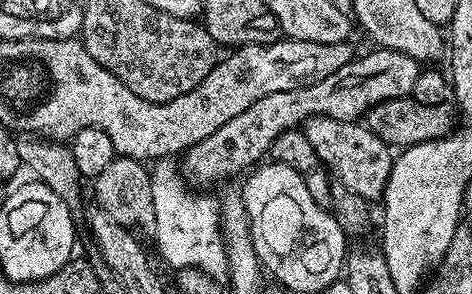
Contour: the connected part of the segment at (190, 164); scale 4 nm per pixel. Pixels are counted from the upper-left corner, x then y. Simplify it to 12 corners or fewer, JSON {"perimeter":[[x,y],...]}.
{"perimeter":[[370,48],[308,88],[272,92],[190,146],[194,188],[259,165],[312,117],[357,122],[410,97],[423,67]]}

